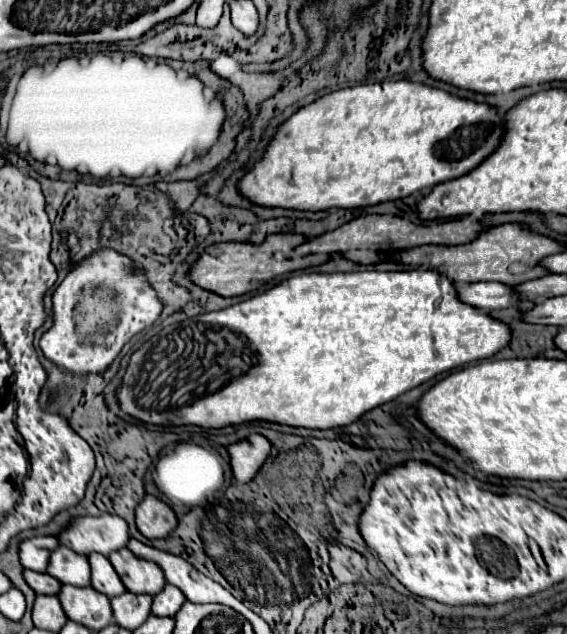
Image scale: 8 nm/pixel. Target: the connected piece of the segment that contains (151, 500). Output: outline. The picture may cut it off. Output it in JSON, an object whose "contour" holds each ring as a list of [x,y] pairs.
{"contour":[[[146,495],[136,509],[136,527],[146,539],[166,539],[178,523],[176,513],[154,495]]]}

